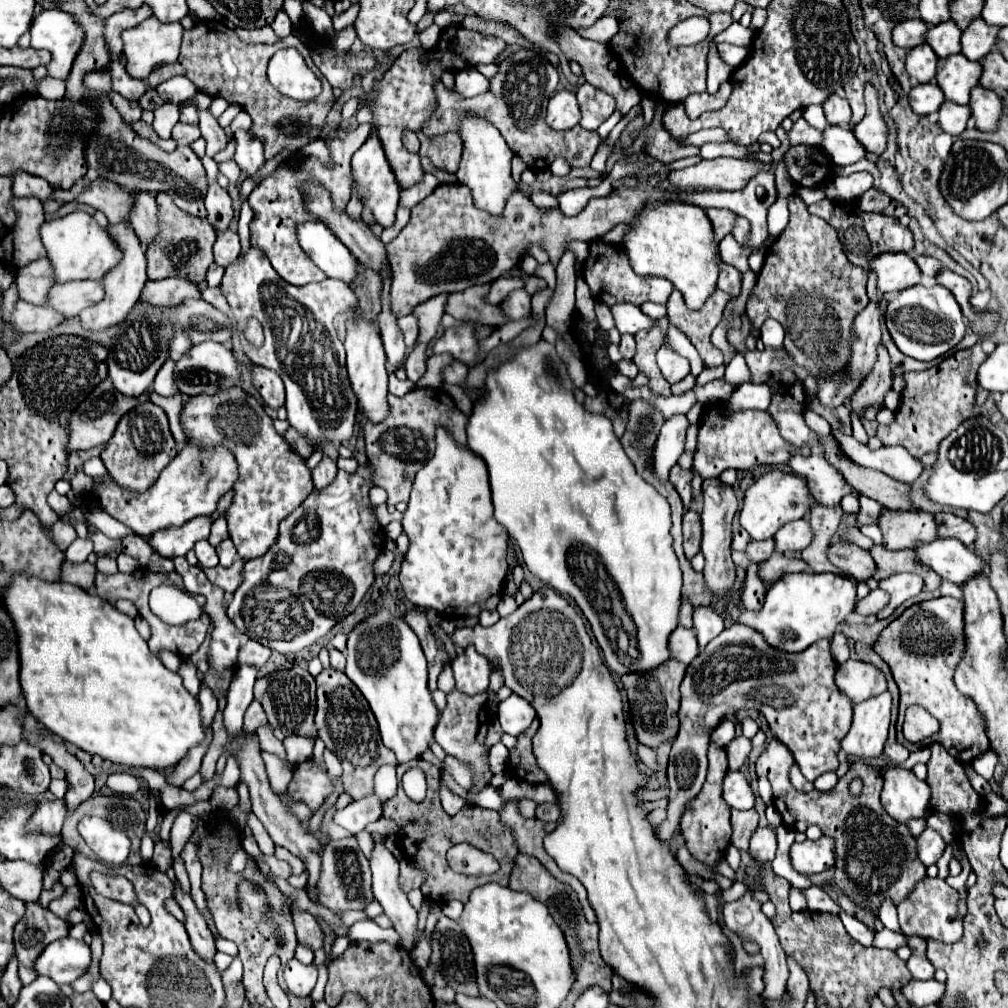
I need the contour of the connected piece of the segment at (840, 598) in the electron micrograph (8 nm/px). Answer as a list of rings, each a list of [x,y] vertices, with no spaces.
[[[790,573],[768,587],[760,611],[746,611],[740,623],[762,633],[766,643],[786,653],[802,653],[818,639],[830,639],[836,627],[852,613],[856,583],[834,573]]]

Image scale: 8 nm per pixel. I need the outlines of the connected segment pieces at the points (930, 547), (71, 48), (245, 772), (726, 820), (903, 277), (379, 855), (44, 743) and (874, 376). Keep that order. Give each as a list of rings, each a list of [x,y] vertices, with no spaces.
[[[934,539],[914,547],[916,557],[942,579],[962,585],[964,579],[984,571],[984,561],[968,551],[958,539]]]
[[[42,9],[34,21],[30,23],[30,47],[34,49],[50,49],[52,60],[47,65],[47,76],[52,79],[62,79],[64,81],[70,73],[72,61],[82,45],[82,31],[78,29],[78,25],[72,21],[72,17],[60,9]]]
[[[246,735],[248,737],[248,743],[236,753],[238,761],[240,761],[240,771],[242,771],[242,781],[248,783],[250,787],[250,801],[252,801],[252,813],[262,821],[262,825],[266,827],[270,839],[280,845],[280,847],[286,847],[294,857],[298,857],[300,861],[304,861],[306,865],[306,871],[308,871],[308,893],[314,897],[316,903],[318,901],[318,879],[320,879],[320,869],[322,869],[322,845],[308,833],[302,831],[298,819],[284,807],[284,803],[280,801],[280,797],[272,791],[270,787],[270,781],[268,781],[268,775],[266,775],[266,767],[264,767],[264,761],[260,757],[260,747],[258,747],[258,739],[254,735]]]
[[[710,741],[708,745],[708,777],[706,783],[702,787],[702,791],[686,805],[682,819],[680,819],[680,831],[684,837],[684,843],[688,847],[688,851],[692,853],[694,859],[708,863],[710,869],[714,869],[716,861],[720,861],[724,857],[724,851],[730,843],[730,807],[726,807],[726,801],[722,799],[722,779],[728,773],[728,755],[724,747],[718,747],[716,743]]]
[[[882,253],[882,255],[876,255],[870,261],[868,271],[876,273],[876,277],[878,277],[878,293],[880,295],[908,289],[908,287],[912,287],[912,285],[916,285],[920,281],[920,269],[918,269],[918,265],[914,263],[914,259],[908,253]]]
[[[374,845],[370,867],[374,897],[382,905],[384,915],[388,915],[388,919],[394,923],[394,929],[400,935],[400,947],[404,951],[412,951],[418,931],[418,917],[416,909],[398,889],[398,861],[386,847]]]
[[[28,735],[28,743],[38,745],[44,753],[48,753],[54,763],[66,771],[66,781],[70,783],[70,789],[64,797],[64,803],[68,807],[68,813],[74,813],[80,803],[88,801],[94,795],[94,777],[84,769],[84,765],[66,749],[62,741],[54,741],[50,735],[38,737]]]
[[[880,345],[878,347],[878,361],[862,387],[852,397],[852,413],[860,419],[864,417],[866,407],[878,407],[884,401],[886,391],[892,387],[892,371],[890,371],[890,357],[888,351]]]

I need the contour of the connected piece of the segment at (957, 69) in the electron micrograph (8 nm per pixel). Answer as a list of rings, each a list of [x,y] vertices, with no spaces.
[[[962,53],[938,59],[936,83],[948,101],[958,105],[968,105],[970,89],[978,83],[982,75],[982,65],[978,61],[966,59]]]

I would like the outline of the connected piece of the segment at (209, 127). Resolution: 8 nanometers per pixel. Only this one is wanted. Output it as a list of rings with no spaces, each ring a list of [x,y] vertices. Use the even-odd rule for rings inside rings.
[[[192,104],[198,109],[198,117],[200,117],[200,131],[202,131],[202,137],[206,139],[206,143],[208,143],[208,147],[206,147],[206,155],[216,155],[220,149],[224,149],[226,147],[226,133],[224,133],[224,129],[218,125],[218,121],[216,121],[216,117],[210,113],[210,111],[206,111],[206,109],[200,109],[196,104]]]

